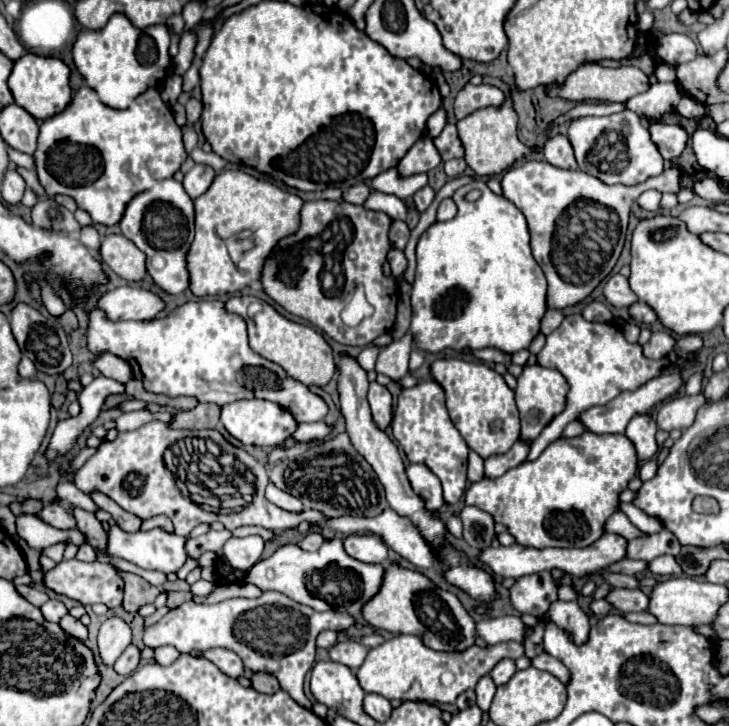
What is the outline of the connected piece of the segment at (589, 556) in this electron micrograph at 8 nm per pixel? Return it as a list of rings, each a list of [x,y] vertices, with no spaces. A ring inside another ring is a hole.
[[[604,534],[598,542],[594,542],[588,548],[544,548],[544,550],[536,550],[536,548],[524,548],[524,546],[490,546],[480,550],[478,554],[478,562],[482,562],[486,568],[490,568],[494,574],[502,576],[502,578],[518,578],[518,576],[526,576],[526,574],[534,574],[534,572],[542,572],[542,570],[552,570],[558,568],[562,572],[568,572],[572,576],[584,576],[590,572],[596,572],[598,568],[606,568],[622,558],[626,558],[626,546],[628,540],[620,534]]]

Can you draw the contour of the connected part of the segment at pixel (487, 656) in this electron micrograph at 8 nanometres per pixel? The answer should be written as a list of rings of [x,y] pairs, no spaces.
[[[402,634],[386,640],[378,648],[372,648],[356,676],[364,692],[376,692],[388,700],[396,698],[454,704],[462,692],[474,688],[476,682],[486,676],[500,660],[516,660],[520,656],[524,656],[522,642],[500,642],[494,646],[472,644],[472,648],[466,648],[464,652],[436,652],[424,646],[420,636]]]

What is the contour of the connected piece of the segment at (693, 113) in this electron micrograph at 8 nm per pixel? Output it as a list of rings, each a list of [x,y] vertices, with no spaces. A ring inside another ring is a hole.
[[[684,94],[676,106],[676,112],[684,118],[702,118],[702,116],[706,116],[706,106],[702,102],[698,102],[696,98]]]

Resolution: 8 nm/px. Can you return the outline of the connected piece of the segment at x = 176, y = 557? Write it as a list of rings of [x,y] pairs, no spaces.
[[[112,526],[108,530],[108,554],[112,556],[118,556],[118,558],[124,558],[140,568],[146,568],[146,570],[160,570],[164,574],[168,572],[178,572],[182,568],[182,564],[186,562],[186,552],[184,552],[184,544],[188,538],[192,536],[200,536],[208,532],[208,526],[198,526],[194,528],[188,536],[176,536],[176,534],[168,534],[160,528],[154,528],[154,530],[148,530],[148,532],[134,532],[134,534],[128,534],[124,530],[120,530],[118,526]]]

